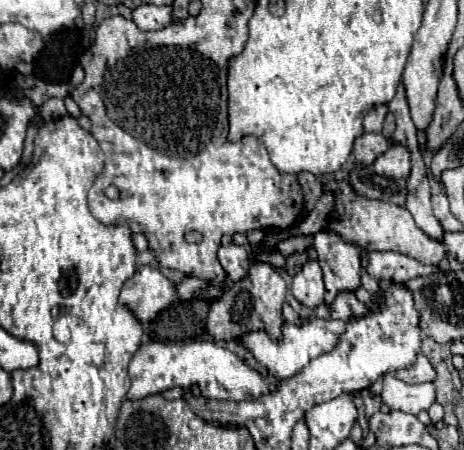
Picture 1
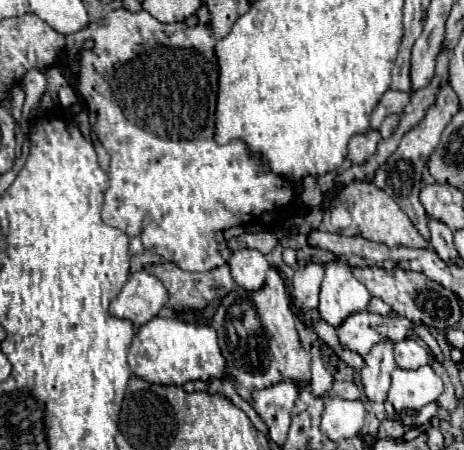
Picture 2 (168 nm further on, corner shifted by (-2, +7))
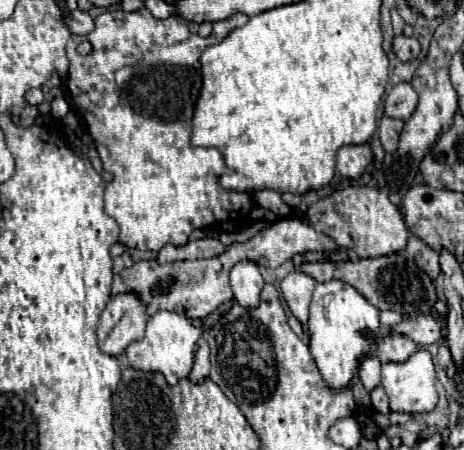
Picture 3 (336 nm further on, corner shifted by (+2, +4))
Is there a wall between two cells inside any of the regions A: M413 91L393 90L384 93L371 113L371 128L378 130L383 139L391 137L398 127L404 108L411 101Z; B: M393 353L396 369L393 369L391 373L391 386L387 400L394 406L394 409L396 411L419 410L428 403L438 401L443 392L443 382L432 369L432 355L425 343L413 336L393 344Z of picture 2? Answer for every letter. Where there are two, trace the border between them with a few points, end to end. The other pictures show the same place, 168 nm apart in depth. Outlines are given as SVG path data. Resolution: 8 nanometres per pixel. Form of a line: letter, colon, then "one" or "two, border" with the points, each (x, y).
A: two, border (400, 116), (397, 113), (388, 114), (381, 121), (377, 129)
B: two, border (430, 364), (422, 364), (410, 369), (396, 366)

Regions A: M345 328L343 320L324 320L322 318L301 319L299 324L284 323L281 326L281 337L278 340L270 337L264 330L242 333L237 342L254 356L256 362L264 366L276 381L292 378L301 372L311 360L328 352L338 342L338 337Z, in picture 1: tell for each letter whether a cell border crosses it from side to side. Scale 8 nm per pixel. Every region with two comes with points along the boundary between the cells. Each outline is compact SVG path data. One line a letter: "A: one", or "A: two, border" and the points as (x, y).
A: one

